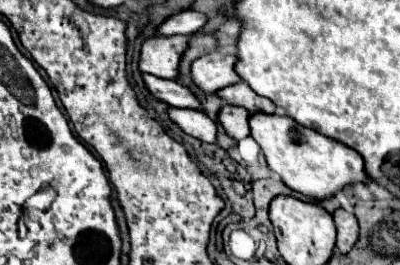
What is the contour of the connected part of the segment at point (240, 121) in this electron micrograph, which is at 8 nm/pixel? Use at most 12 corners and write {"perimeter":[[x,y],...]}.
{"perimeter":[[222,105],[218,121],[232,139],[250,135],[250,113]]}

